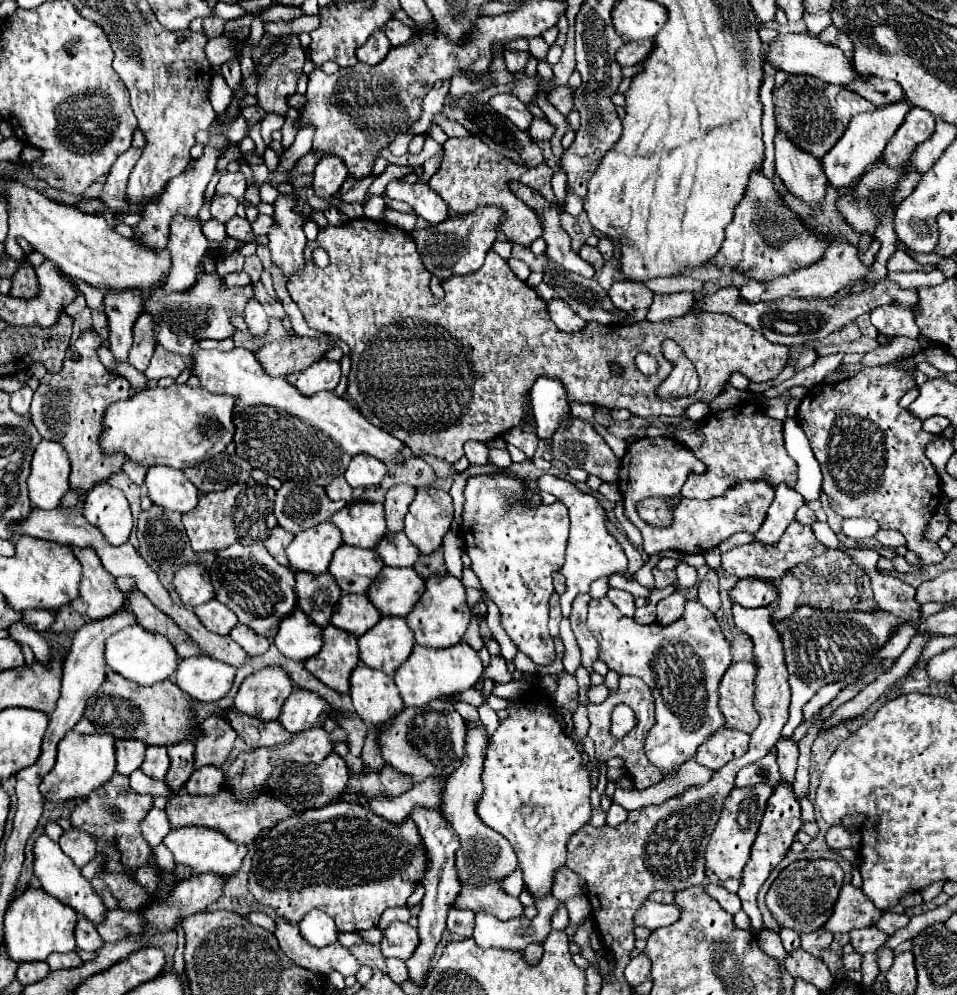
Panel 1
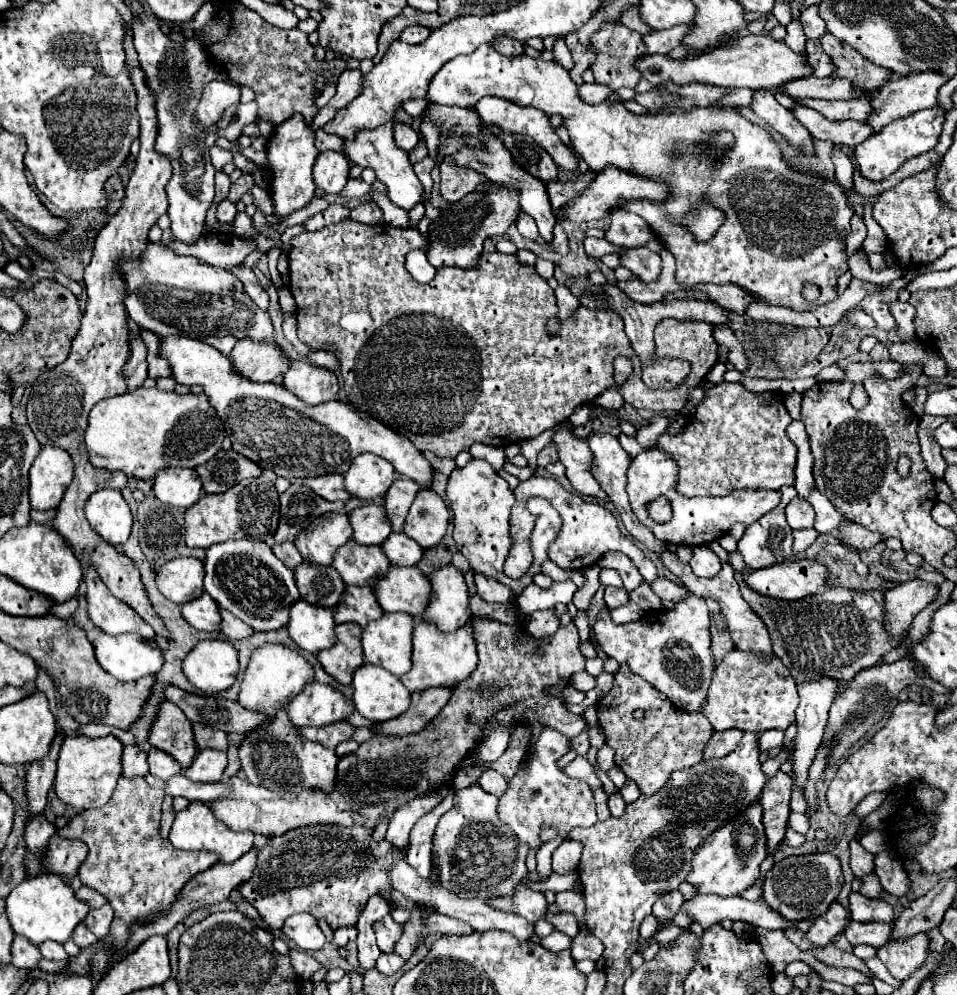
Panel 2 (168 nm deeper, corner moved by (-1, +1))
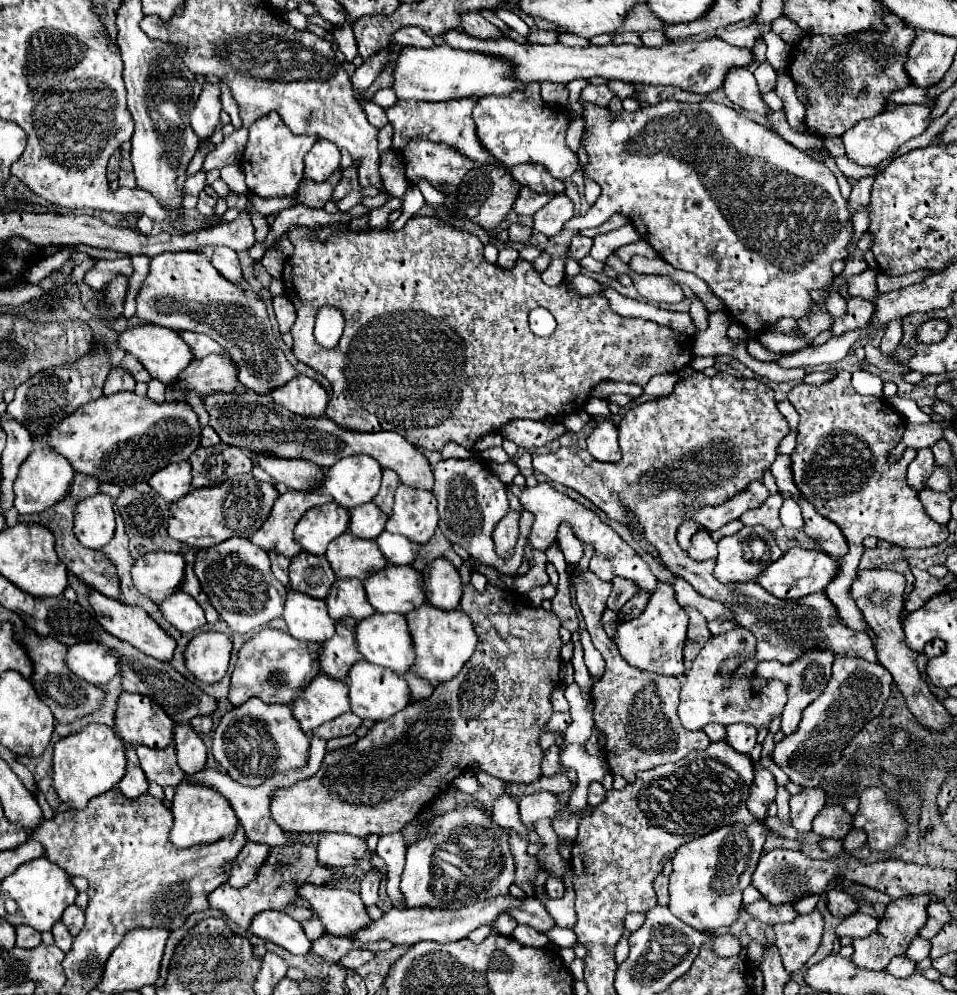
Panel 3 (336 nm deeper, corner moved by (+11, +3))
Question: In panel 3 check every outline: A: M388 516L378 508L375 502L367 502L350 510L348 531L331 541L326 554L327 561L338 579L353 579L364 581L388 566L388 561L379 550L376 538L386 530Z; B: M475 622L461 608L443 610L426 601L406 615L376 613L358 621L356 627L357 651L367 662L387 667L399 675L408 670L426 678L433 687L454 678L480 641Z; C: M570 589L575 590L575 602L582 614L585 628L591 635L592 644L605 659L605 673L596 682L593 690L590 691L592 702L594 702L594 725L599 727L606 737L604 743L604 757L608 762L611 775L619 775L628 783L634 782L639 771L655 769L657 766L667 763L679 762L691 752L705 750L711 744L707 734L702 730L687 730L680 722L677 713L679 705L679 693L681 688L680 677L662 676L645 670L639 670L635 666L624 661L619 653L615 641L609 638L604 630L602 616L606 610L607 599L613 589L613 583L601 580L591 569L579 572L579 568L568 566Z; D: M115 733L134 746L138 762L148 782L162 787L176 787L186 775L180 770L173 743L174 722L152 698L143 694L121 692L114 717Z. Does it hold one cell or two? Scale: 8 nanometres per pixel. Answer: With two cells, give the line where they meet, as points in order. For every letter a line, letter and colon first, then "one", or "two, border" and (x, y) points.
A: two, border (348, 531), (359, 538), (374, 540)
B: two, border (406, 615), (407, 629), (410, 632), (415, 654), (410, 668)
C: one
D: two, border (172, 743), (161, 748), (141, 744), (134, 746)

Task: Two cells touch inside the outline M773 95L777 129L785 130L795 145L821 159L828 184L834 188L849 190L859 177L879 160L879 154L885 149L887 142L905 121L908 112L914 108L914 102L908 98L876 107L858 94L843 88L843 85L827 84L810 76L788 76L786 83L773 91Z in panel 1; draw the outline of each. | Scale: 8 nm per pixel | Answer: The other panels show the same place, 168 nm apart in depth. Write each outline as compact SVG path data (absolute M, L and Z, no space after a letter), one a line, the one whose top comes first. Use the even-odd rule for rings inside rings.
M788 76L786 83L773 91L773 95L777 129L785 130L795 145L801 146L801 149L813 153L814 157L821 160L842 137L852 117L876 109L876 106L872 105L870 101L863 100L858 94L843 88L843 85L827 84L810 76Z
M908 98L893 101L888 105L882 105L871 110L871 112L859 113L850 120L847 129L838 139L836 145L822 157L822 168L828 178L828 184L834 188L851 189L874 162L879 160L879 154L885 149L887 142L899 129L899 125L905 121L908 112L914 108L914 102Z

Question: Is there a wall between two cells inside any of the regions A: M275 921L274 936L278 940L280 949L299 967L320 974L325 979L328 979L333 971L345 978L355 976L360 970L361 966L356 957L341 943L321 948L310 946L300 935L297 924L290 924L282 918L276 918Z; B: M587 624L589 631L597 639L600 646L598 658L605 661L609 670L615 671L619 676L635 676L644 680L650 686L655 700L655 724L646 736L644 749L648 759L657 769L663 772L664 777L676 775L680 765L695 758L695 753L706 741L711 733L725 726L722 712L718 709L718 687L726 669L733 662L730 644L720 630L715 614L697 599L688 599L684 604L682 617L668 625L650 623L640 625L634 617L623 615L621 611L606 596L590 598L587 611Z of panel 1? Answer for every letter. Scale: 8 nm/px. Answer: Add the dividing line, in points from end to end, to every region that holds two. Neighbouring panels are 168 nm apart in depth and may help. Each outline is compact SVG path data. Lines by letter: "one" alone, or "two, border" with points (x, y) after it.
A: one
B: one

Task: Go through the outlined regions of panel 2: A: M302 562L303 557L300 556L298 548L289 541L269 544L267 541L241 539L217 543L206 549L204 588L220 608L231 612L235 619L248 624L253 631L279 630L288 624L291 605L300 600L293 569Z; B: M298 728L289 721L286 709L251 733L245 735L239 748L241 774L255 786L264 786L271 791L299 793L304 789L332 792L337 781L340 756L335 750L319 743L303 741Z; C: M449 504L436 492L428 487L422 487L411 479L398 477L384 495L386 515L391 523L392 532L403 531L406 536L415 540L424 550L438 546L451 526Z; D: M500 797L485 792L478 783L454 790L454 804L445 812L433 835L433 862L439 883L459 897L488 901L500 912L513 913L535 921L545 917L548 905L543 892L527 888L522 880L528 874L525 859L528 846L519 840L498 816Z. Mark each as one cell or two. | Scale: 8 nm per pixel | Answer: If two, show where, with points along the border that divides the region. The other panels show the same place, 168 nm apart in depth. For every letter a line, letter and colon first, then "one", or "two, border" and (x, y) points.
A: two, border (270, 544), (269, 547), (272, 553), (292, 569)
B: one
C: two, border (422, 488), (416, 493), (408, 508), (402, 530)
D: two, border (522, 884), (518, 884), (513, 889), (512, 894), (491, 897), (488, 901)

